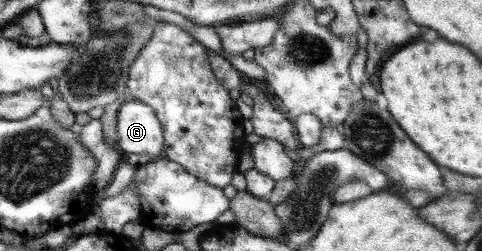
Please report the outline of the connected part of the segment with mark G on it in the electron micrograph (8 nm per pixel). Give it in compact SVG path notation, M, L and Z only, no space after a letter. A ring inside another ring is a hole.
M130 97L119 107L116 115L116 147L123 155L162 157L163 128L153 109Z

